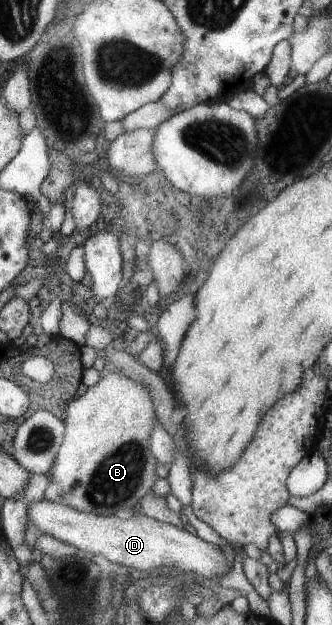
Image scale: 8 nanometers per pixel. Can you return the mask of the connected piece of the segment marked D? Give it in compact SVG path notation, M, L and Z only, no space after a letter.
M43 499L29 504L26 508L26 519L32 522L39 532L48 534L61 542L66 542L80 551L87 551L94 555L101 554L109 562L123 564L123 566L129 566L129 568L137 570L150 571L152 568L159 568L159 566L169 566L175 571L193 572L193 574L203 576L203 578L219 580L231 568L231 566L225 565L225 556L220 546L206 542L196 534L191 534L181 527L176 527L141 514L96 515L75 510L62 503Z

